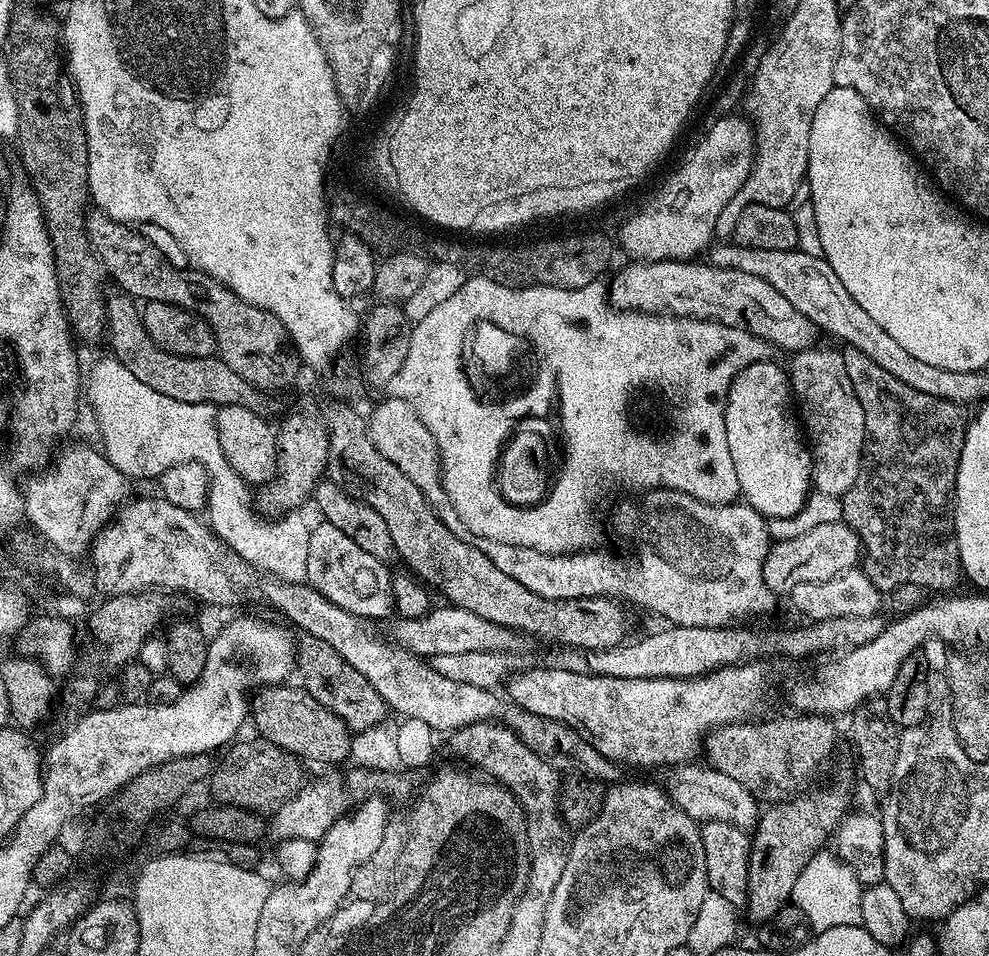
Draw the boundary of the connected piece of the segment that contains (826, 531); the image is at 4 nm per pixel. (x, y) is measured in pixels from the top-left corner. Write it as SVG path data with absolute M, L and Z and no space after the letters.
M843 520L822 522L822 526L814 526L814 530L798 534L798 538L775 541L764 559L762 578L772 592L788 594L794 586L798 586L798 582L826 582L826 578L834 578L857 567L861 560L860 539L850 525Z

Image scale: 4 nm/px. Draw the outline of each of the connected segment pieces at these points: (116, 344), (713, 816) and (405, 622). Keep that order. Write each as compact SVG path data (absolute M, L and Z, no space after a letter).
M127 294L115 295L109 295L104 305L106 344L112 347L112 352L116 355L115 363L122 366L125 372L134 374L134 378L142 382L142 386L158 394L166 394L166 398L174 398L178 402L213 406L240 404L243 408L254 409L261 407L260 389L246 382L242 374L230 370L230 366L226 366L226 362L220 359L219 355L186 358L162 350L162 346L158 346L154 338L146 334L146 326L140 321L141 309L134 303L133 297Z
M700 762L681 764L671 773L672 788L670 787L670 795L674 803L691 820L697 822L707 822L709 820L730 822L734 826L745 830L755 829L758 819L756 797L750 794L750 790L746 790L746 786L742 786L742 782L734 782L734 778L722 774L716 768L701 764Z
M451 606L436 608L414 619L397 617L393 619L389 639L393 643L410 650L416 656L431 658L438 654L466 654L466 650L486 650L487 652L515 652L524 654L530 644L529 637L513 628L498 626L494 622L486 622L486 618L478 618L478 614L470 614L470 610L462 610Z

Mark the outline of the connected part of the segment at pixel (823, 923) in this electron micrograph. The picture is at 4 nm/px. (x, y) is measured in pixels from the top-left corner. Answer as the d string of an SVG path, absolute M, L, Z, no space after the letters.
M822 850L798 874L798 882L794 882L791 903L801 908L816 932L825 932L834 926L854 926L860 924L862 918L862 885L853 874L848 864L831 851Z

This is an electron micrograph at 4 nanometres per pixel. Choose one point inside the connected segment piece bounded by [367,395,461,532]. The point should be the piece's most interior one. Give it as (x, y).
(393, 427)

